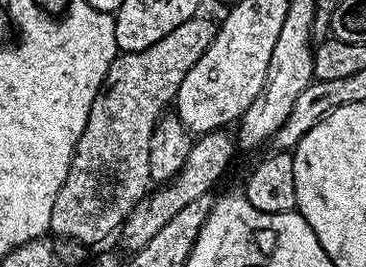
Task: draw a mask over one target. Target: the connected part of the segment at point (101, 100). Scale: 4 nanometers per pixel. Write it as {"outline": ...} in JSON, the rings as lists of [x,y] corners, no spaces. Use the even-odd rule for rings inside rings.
{"outline":[[[196,16],[185,20],[185,24],[173,28],[169,36],[161,36],[157,44],[141,52],[116,54],[113,64],[109,64],[103,86],[93,100],[93,108],[89,108],[89,120],[85,132],[81,132],[81,140],[77,140],[65,184],[61,184],[57,200],[53,200],[51,225],[56,235],[90,248],[94,242],[105,241],[111,233],[112,237],[131,215],[135,205],[147,197],[153,186],[149,172],[149,140],[153,140],[153,128],[174,103],[181,80],[189,76],[189,68],[193,68],[193,64],[205,56],[205,48],[213,44],[216,29],[216,19]]]}

